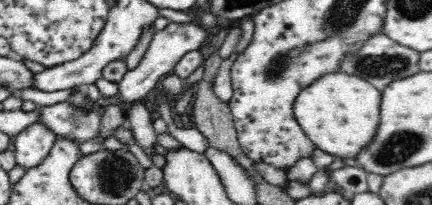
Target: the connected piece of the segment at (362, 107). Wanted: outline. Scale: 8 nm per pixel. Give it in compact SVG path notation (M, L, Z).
M339 71L301 90L293 111L315 147L335 159L355 159L377 136L381 124L381 96L382 92L370 82Z

